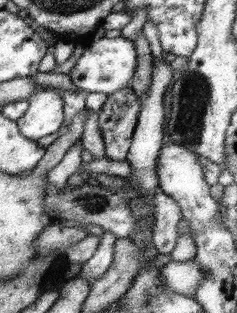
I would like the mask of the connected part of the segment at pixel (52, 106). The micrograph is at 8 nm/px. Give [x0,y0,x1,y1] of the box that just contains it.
[16,88,63,142]

